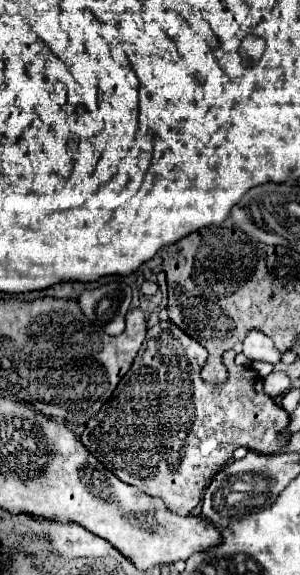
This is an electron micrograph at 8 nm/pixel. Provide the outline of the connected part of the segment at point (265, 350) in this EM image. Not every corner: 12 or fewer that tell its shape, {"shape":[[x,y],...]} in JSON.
{"shape":[[259,329],[247,331],[243,353],[253,361],[279,363],[281,353]]}

